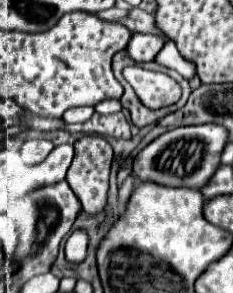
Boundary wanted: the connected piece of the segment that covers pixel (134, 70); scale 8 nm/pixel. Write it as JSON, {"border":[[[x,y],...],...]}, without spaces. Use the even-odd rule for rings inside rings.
{"border":[[[135,65],[135,67],[127,67],[123,71],[123,75],[131,83],[131,87],[139,95],[139,99],[149,109],[160,109],[165,105],[171,105],[181,97],[179,83],[165,73],[147,71],[147,69]]]}

